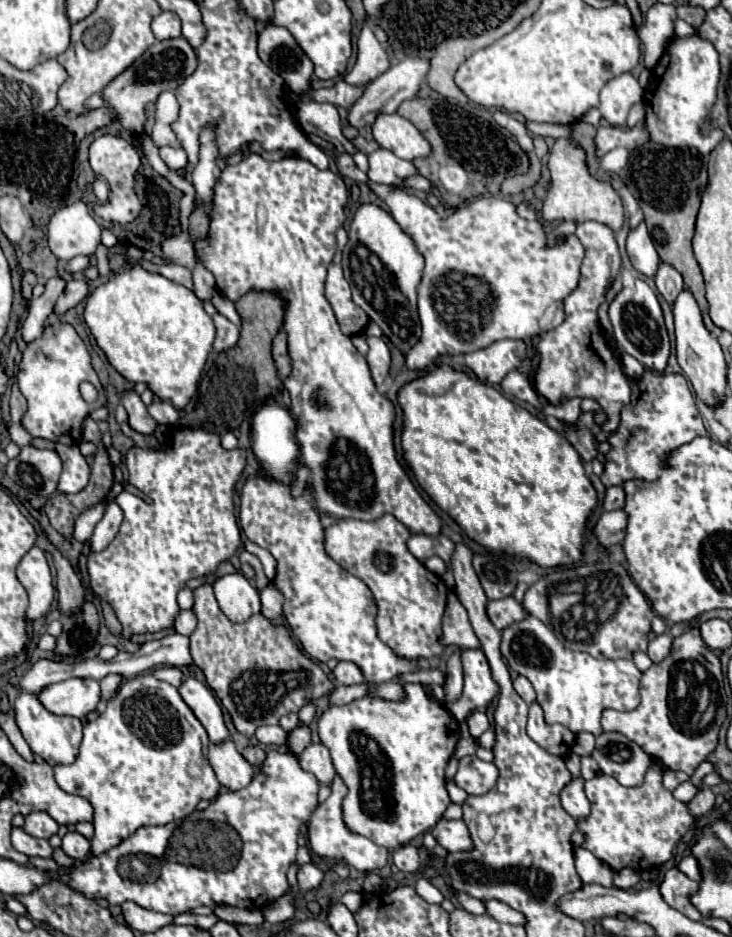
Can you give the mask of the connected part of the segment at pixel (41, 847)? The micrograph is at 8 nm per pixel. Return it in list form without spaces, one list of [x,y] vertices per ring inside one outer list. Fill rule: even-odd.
[[[12,828],[10,840],[12,840],[14,850],[18,850],[26,856],[42,856],[42,858],[52,856],[52,846],[48,844],[48,840],[38,840],[38,838],[26,834],[22,828]]]

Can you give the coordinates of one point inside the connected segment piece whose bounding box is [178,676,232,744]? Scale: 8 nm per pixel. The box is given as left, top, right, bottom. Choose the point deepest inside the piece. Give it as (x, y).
(203, 703)

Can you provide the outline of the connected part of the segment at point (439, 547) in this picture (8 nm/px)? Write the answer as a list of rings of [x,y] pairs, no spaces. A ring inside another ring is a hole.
[[[412,534],[406,544],[408,544],[408,550],[410,550],[420,562],[424,562],[426,558],[438,554],[442,560],[446,560],[446,564],[450,564],[450,552],[454,550],[454,542],[452,542],[450,538],[446,538],[444,534],[438,534],[438,536]]]

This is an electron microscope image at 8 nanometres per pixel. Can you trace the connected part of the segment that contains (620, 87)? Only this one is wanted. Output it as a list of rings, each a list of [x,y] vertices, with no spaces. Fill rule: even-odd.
[[[626,72],[622,76],[612,78],[602,88],[598,110],[610,126],[624,126],[630,108],[636,102],[642,102],[642,96],[644,90],[640,88],[638,80],[630,72]]]

